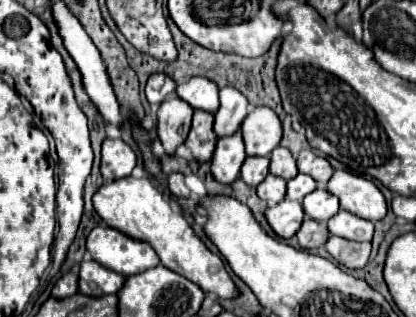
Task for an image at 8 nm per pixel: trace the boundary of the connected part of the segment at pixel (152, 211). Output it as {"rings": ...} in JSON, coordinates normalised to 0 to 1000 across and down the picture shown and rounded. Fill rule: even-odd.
{"rings":[[[298,558],[269,577],[250,577],[226,609],[221,634],[231,672],[250,691],[255,710],[288,722],[293,735],[308,735],[313,748],[327,748],[337,760],[356,760],[380,792],[389,836],[466,886],[476,905],[486,905],[486,918],[510,918],[529,943],[558,943],[572,931],[534,817],[514,804],[481,748],[471,748],[442,678],[409,653],[409,640],[356,558]],[[293,691],[303,703],[288,703]]]}

